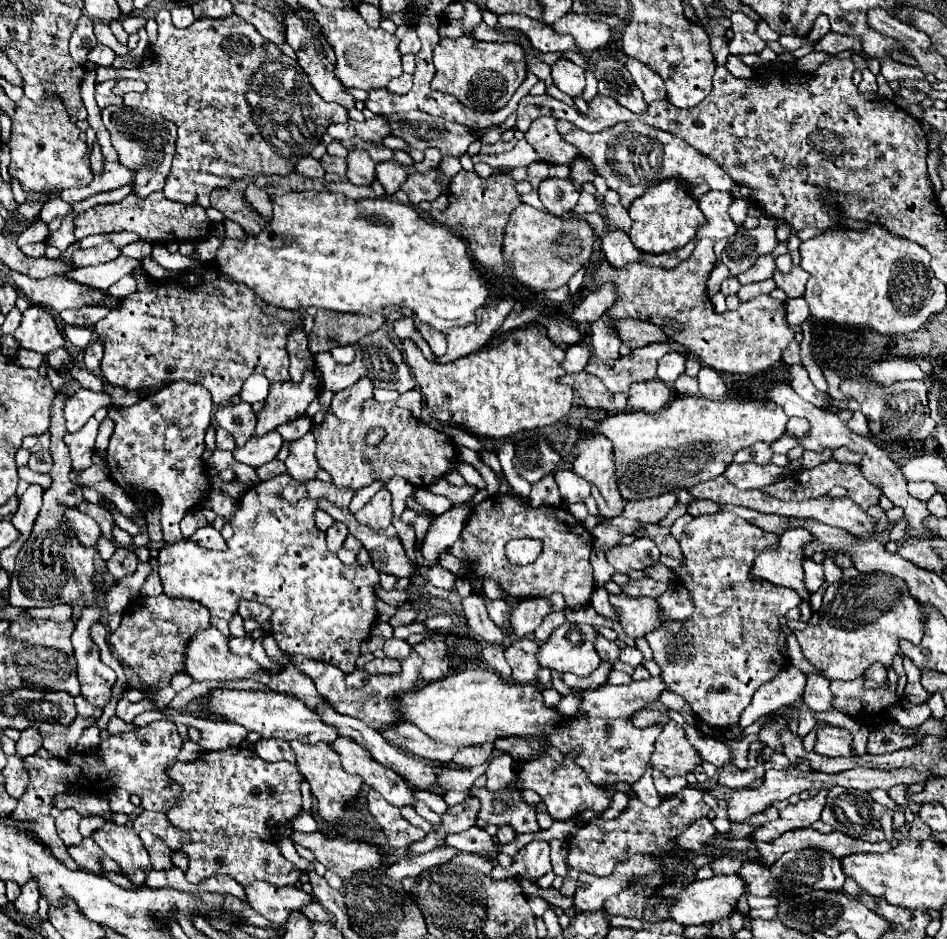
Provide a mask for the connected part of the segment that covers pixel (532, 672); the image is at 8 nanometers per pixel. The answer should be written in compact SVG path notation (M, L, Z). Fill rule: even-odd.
M518 638L510 646L506 646L504 652L506 652L506 660L512 668L514 682L538 684L536 672L540 668L538 668L538 662L534 660L534 648L538 648L538 644L532 638Z

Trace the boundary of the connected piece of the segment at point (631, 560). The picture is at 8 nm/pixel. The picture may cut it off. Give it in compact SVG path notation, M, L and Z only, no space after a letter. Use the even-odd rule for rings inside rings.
M638 538L630 546L614 546L606 552L608 562L618 570L628 574L630 570L646 570L656 564L660 558L660 550L652 538Z

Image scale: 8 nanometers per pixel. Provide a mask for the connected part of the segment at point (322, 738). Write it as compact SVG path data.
M214 690L210 704L200 708L204 716L226 718L230 722L242 724L248 730L260 732L264 738L282 738L282 740L300 740L308 744L316 742L332 742L338 738L338 732L322 722L322 718L310 710L304 700L288 694L278 694L272 690L258 692L258 690Z

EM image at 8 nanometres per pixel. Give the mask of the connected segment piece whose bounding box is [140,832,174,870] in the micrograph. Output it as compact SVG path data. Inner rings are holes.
M140 832L140 840L144 842L144 848L150 854L150 862L154 870L168 870L172 868L172 850L154 834L150 832Z

